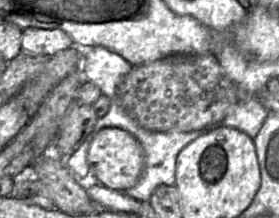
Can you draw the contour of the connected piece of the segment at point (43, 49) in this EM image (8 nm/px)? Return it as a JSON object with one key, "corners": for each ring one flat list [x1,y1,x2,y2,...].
{"corners":[[26,28,22,32,21,49,28,54,53,56,72,46,73,40,71,37,59,29]]}

